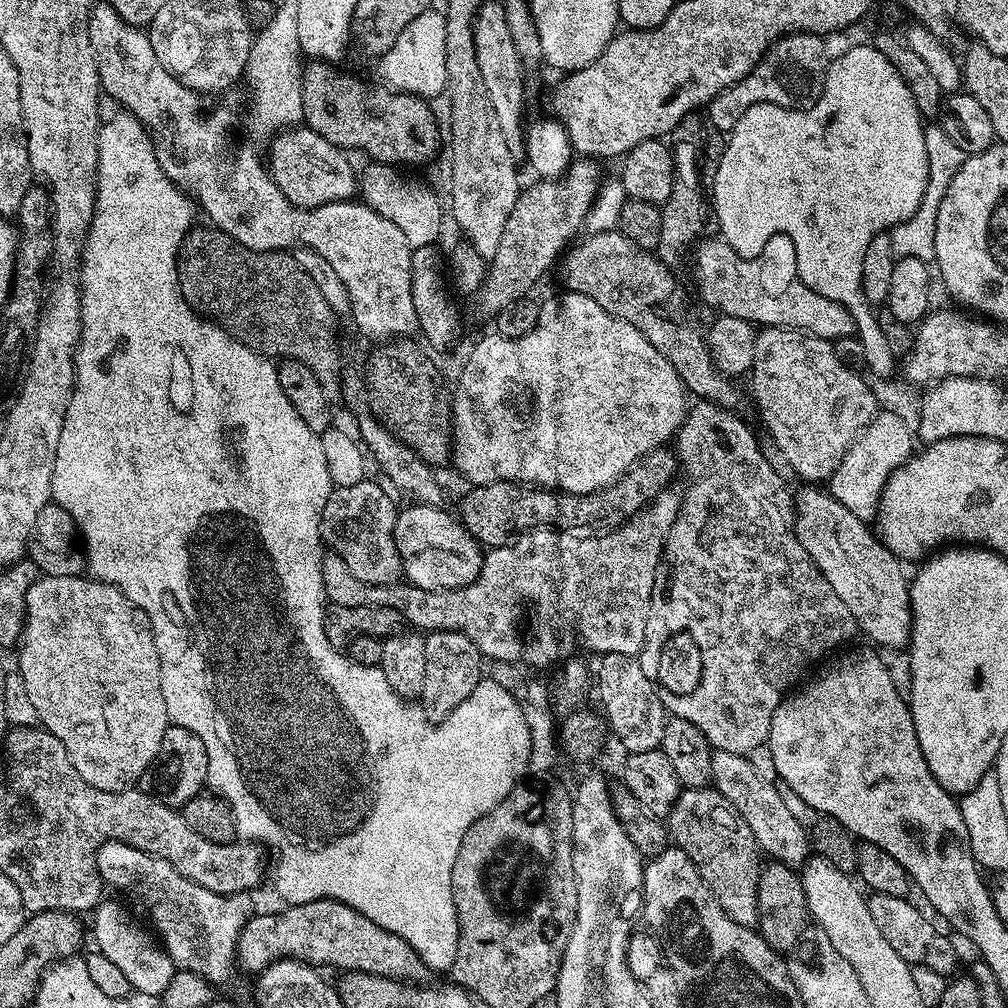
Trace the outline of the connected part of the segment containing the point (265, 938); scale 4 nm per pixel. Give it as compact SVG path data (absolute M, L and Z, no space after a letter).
M315 900L289 904L281 912L253 914L240 935L238 968L257 975L274 960L302 960L305 964L330 964L344 972L365 972L382 978L412 982L417 978L416 952L407 946L384 948L386 934L382 926L370 922L366 914L337 900Z

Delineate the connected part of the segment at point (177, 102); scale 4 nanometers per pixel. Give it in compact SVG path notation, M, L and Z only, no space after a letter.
M96 2L93 3L90 14L88 15L88 33L90 34L90 46L94 46L94 62L98 62L101 89L107 95L109 92L120 103L119 107L123 111L136 116L140 119L140 123L148 129L148 135L152 138L152 145L154 146L156 157L162 166L162 170L179 188L183 188L192 197L203 215L205 212L212 219L209 220L211 227L219 228L227 236L234 238L239 244L246 246L250 250L282 252L299 248L312 248L318 254L322 254L322 258L326 258L326 262L330 262L330 266L338 273L338 278L342 278L342 282L346 282L346 291L350 293L350 306L352 307L350 320L356 323L357 330L366 339L376 340L372 342L387 342L397 338L411 337L417 331L418 314L414 314L414 298L410 295L410 258L412 257L413 248L408 244L406 235L402 234L398 226L394 226L394 222L390 222L390 218L382 218L382 214L378 214L375 210L369 208L367 204L357 202L355 199L330 202L326 206L318 206L317 208L299 208L298 206L294 206L284 197L282 190L278 190L276 183L272 181L272 173L268 171L262 156L259 156L248 144L240 144L236 148L235 142L232 141L231 114L226 109L219 108L216 104L204 104L205 97L201 93L188 88L174 74L170 74L166 70L166 66L162 66L162 62L158 62L158 54L154 54L154 46L150 46L150 38L143 27L126 23L106 2Z

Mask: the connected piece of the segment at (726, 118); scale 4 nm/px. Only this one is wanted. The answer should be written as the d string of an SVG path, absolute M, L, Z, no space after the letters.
M794 32L777 40L768 52L754 66L746 78L732 84L722 94L718 94L707 105L706 115L718 131L727 134L755 104L773 104L783 108L806 108L815 104L824 93L824 75L828 72L829 57L824 57L825 41L808 32Z

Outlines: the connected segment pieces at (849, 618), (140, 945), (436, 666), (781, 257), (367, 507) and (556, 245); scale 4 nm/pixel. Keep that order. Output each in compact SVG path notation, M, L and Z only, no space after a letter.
M696 402L689 407L687 416L674 437L674 451L679 467L688 475L688 489L683 489L680 502L679 518L670 528L663 552L663 559L656 571L654 588L648 613L646 614L646 634L644 645L638 657L646 678L650 678L654 689L654 696L669 708L672 716L682 718L694 726L698 726L700 733L708 739L713 749L739 756L748 756L755 747L766 744L770 734L770 722L774 710L779 706L781 700L793 687L792 683L811 666L815 660L826 655L844 644L852 635L857 635L858 629L854 622L854 614L846 610L846 602L834 594L834 586L826 582L822 570L814 566L810 554L802 550L802 542L796 537L796 509L794 507L794 496L784 485L782 477L776 473L776 468L764 457L756 436L736 417L735 411L729 410L720 404L711 402Z
M119 899L107 900L96 905L94 915L91 917L93 920L92 928L90 924L90 936L91 939L92 936L96 939L95 951L110 958L110 962L114 962L118 970L122 970L122 975L126 978L126 982L130 982L133 993L141 992L144 996L160 998L178 971L176 965L169 958L168 952L159 939L143 923L140 925L119 904L121 903Z
M429 632L424 636L426 642L426 683L422 686L422 694L418 697L418 707L424 712L431 724L439 724L445 720L478 686L482 679L480 651L461 632Z
M779 232L777 236L771 236L761 252L750 257L740 256L723 238L708 239L701 239L691 253L691 256L693 255L692 280L696 283L701 298L713 308L713 313L742 318L748 320L753 326L791 328L829 342L847 340L855 333L856 324L852 320L852 315L841 304L830 302L830 298L822 298L822 294L810 290L806 286L806 282L800 280L796 269L794 242L790 242L790 238L786 234Z
M366 478L354 486L333 487L326 510L322 510L320 539L350 566L354 578L367 584L397 583L402 576L400 555L394 542L397 511L398 504L378 485L371 484L371 479Z
M576 158L569 164L567 172L555 178L537 179L540 180L537 184L532 184L529 188L527 185L521 191L520 196L514 202L514 210L510 210L510 218L506 218L506 230L502 230L498 250L490 258L484 282L478 291L480 308L488 315L488 318L495 318L503 308L510 306L515 300L525 299L531 293L528 291L547 274L548 267L552 263L555 265L569 245L577 239L575 236L585 227L592 204L600 192L602 177L600 178L599 166L601 167L595 159Z

